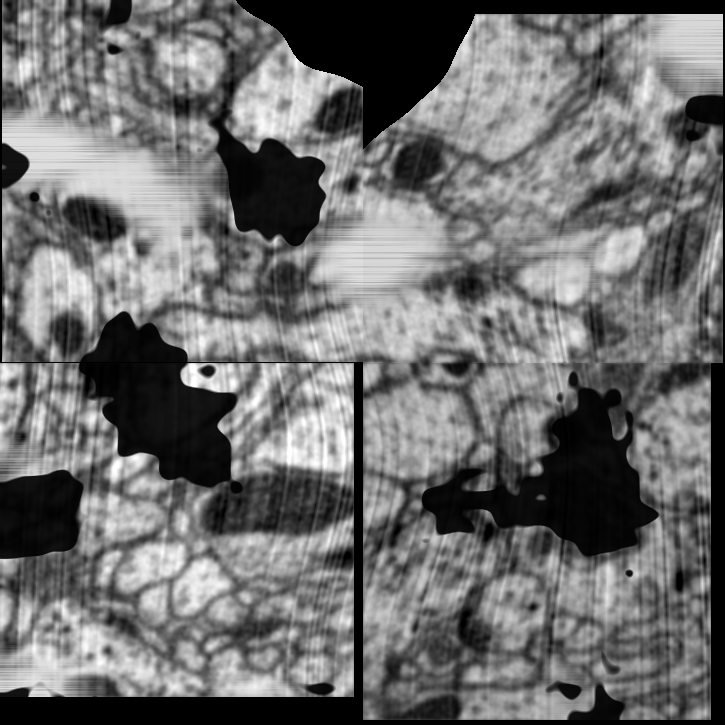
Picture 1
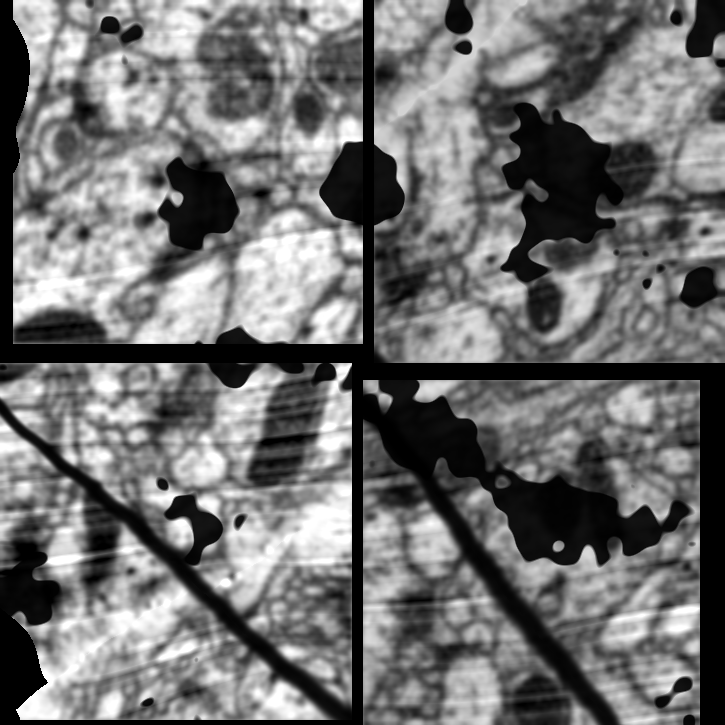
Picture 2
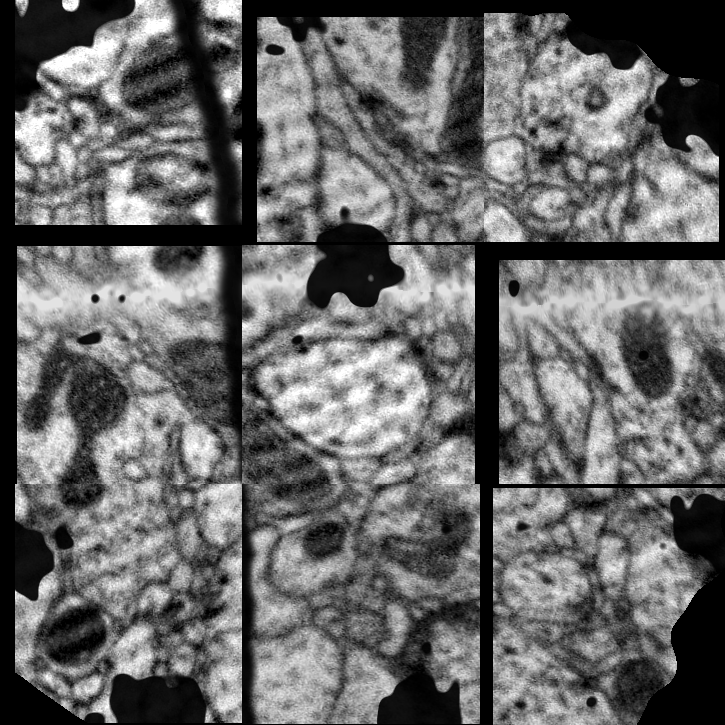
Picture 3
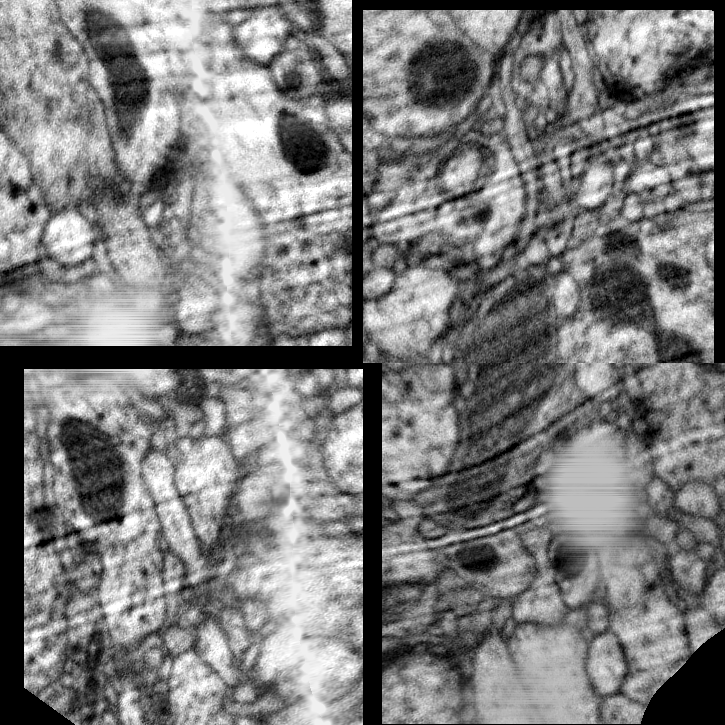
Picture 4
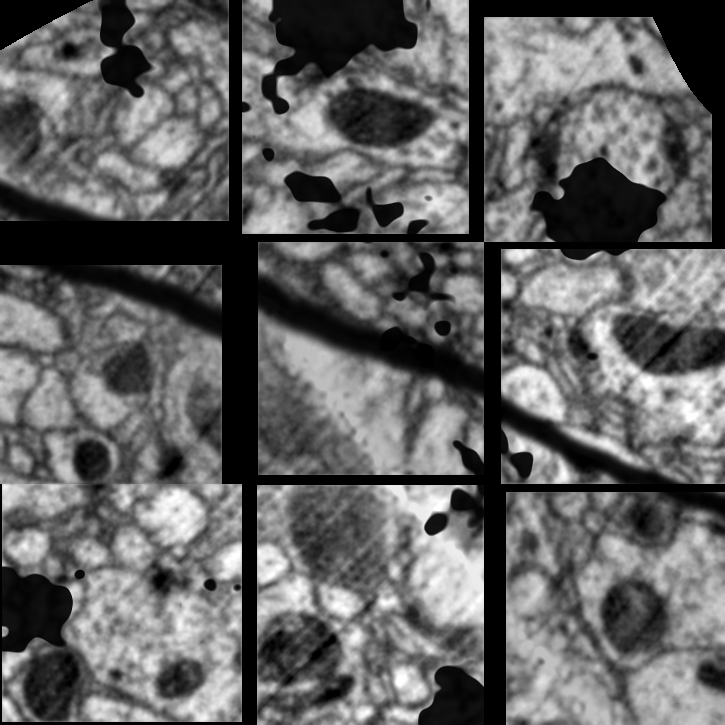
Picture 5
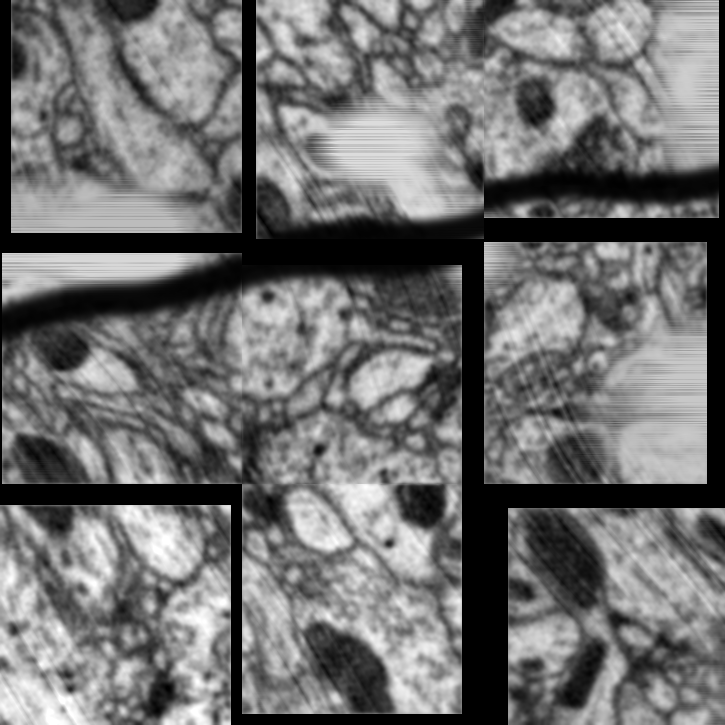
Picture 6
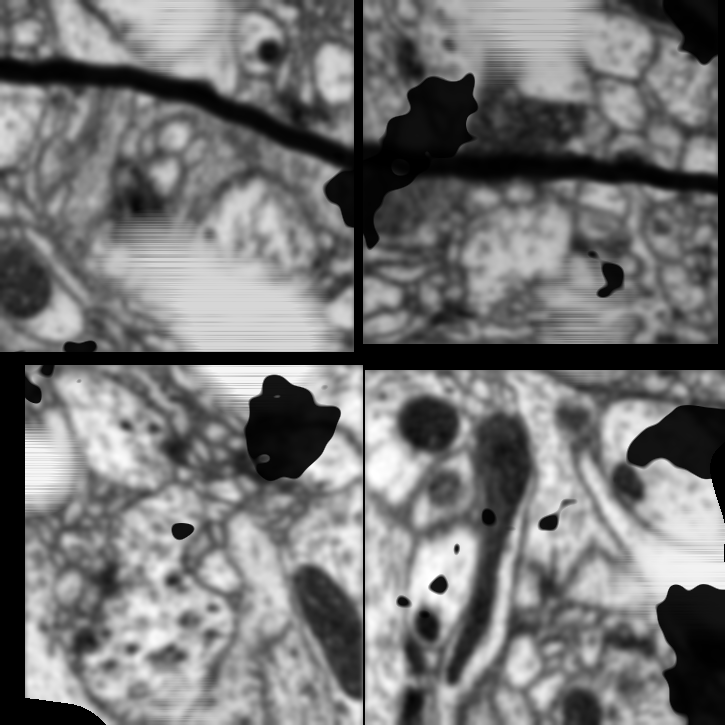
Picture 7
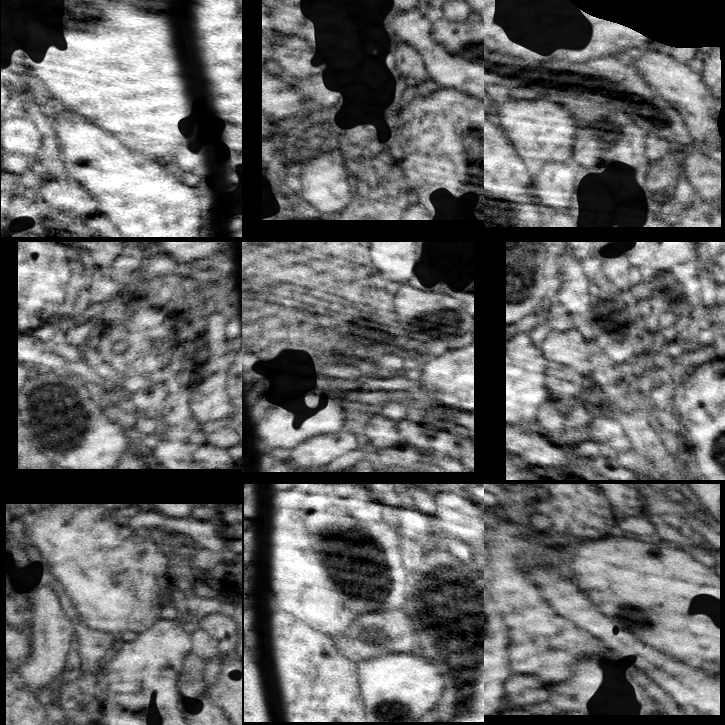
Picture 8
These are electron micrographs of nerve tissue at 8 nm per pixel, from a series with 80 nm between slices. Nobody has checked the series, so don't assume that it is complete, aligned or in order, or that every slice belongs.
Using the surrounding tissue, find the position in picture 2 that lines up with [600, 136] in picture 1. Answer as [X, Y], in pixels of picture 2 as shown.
[536, 585]

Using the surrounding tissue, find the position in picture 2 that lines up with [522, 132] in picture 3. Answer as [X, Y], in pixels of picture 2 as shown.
[202, 431]

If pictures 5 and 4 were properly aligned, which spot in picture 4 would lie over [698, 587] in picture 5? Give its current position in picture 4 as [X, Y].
[388, 31]

